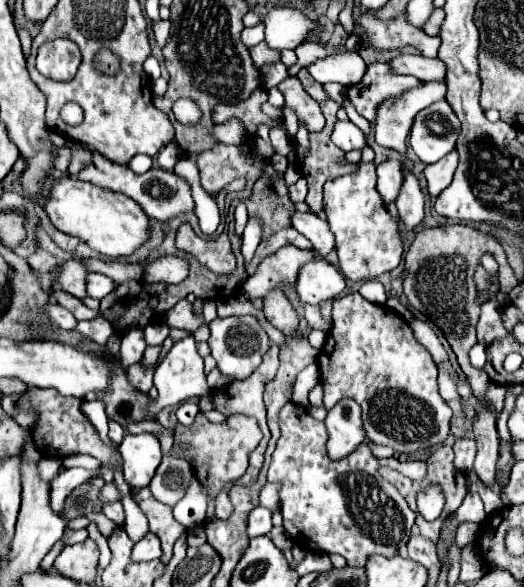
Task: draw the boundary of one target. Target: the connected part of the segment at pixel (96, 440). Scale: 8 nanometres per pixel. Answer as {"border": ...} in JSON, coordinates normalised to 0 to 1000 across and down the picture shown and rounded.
{"border":[[[55,661],[44,668],[32,681],[32,695],[40,698],[63,698],[71,702],[71,722],[63,729],[63,750],[74,770],[86,780],[124,780],[135,773],[174,773],[189,780],[193,787],[204,787],[216,780],[216,767],[193,753],[193,746],[181,739],[177,722],[166,716],[166,709],[155,702],[155,681],[139,675],[116,675],[105,668],[105,661]]]}

